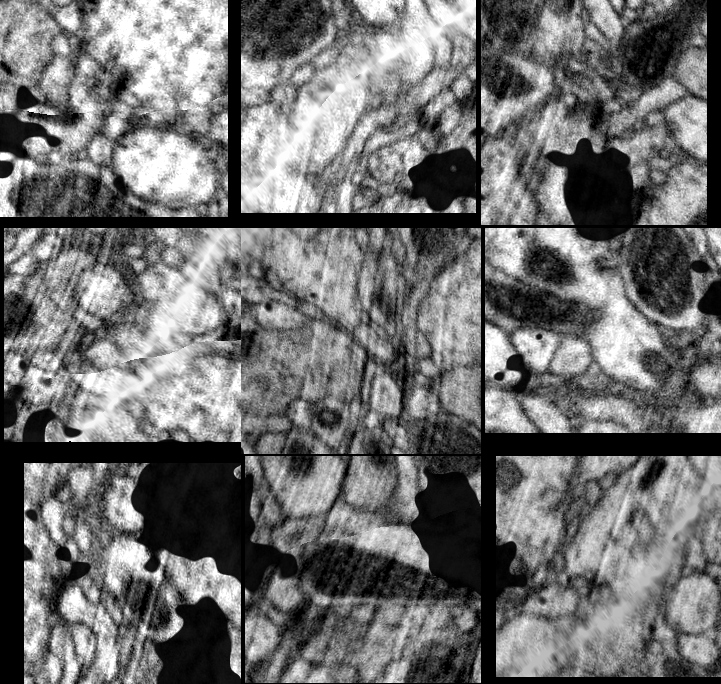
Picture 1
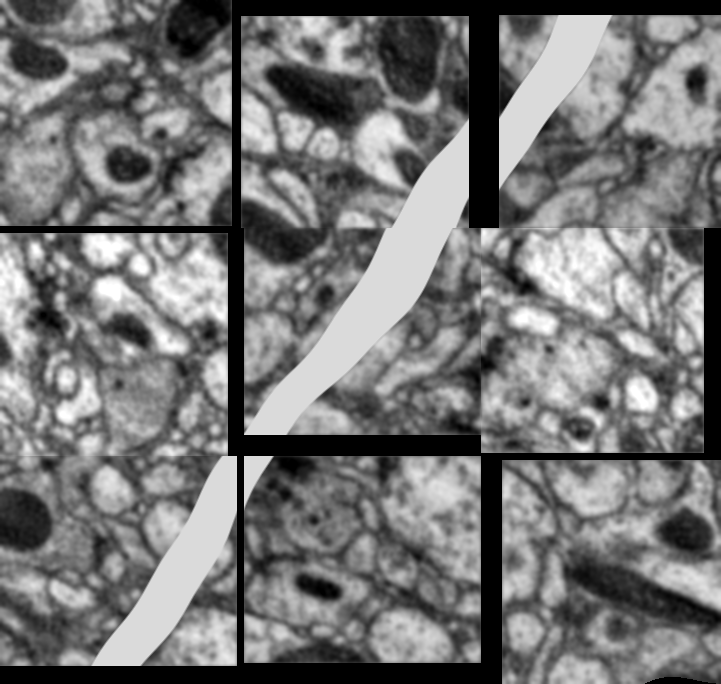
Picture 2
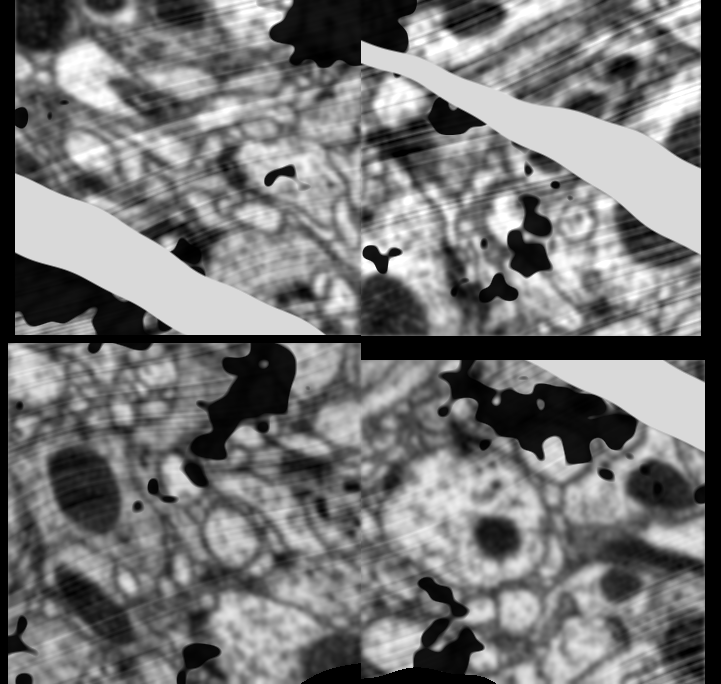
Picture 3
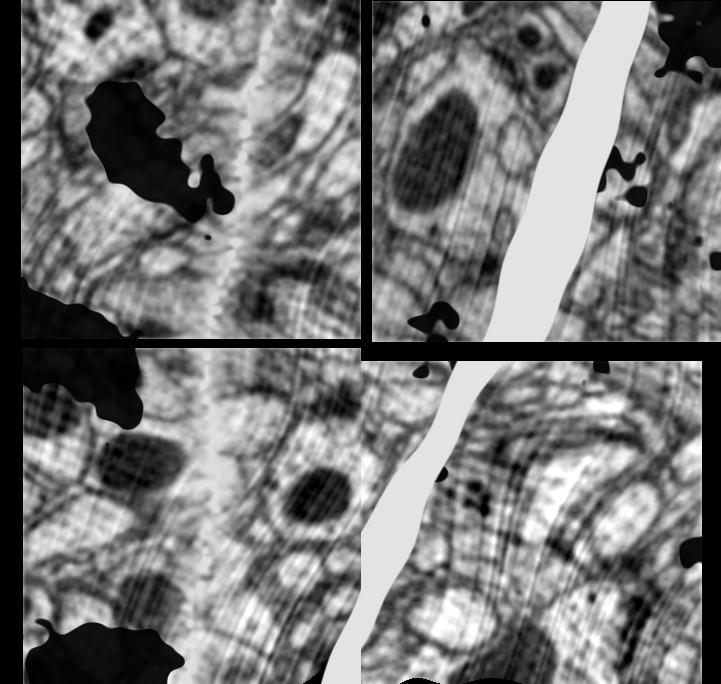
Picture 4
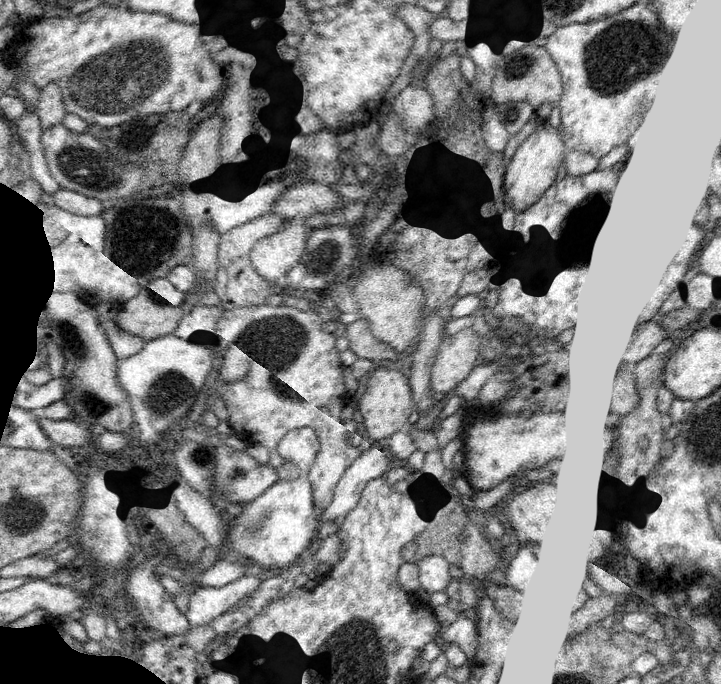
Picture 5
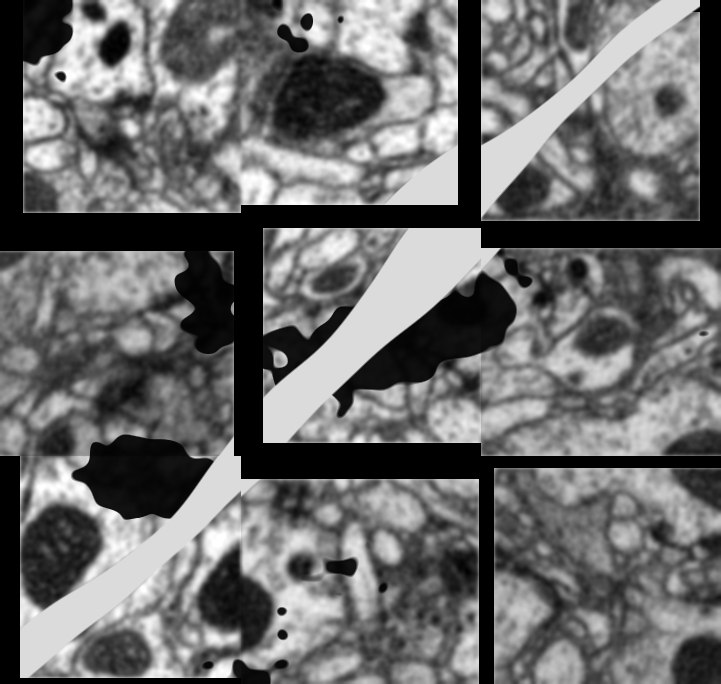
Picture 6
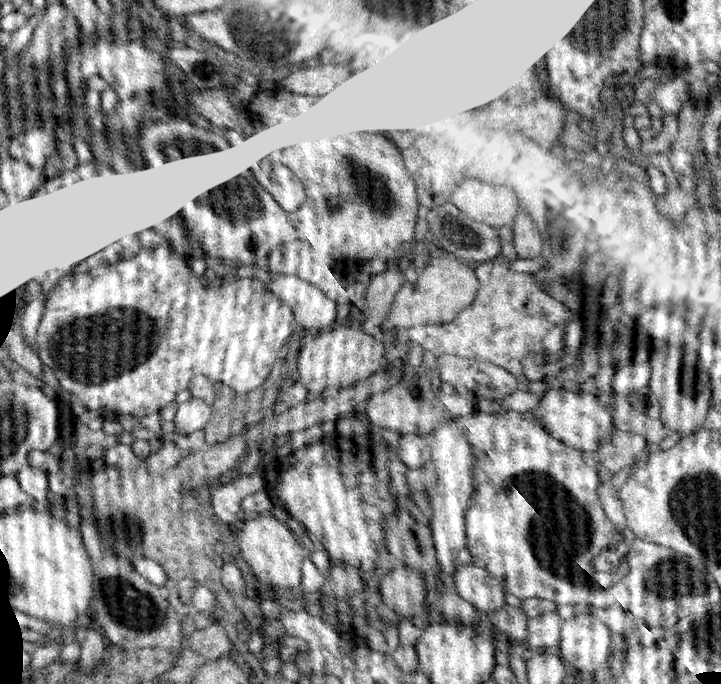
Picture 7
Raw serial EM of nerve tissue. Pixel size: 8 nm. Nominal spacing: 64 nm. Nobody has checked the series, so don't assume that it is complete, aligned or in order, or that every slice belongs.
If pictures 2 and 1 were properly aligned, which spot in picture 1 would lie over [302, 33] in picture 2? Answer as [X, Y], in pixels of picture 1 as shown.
[535, 248]

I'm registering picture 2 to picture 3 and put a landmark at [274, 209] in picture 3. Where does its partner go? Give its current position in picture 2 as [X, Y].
[557, 310]

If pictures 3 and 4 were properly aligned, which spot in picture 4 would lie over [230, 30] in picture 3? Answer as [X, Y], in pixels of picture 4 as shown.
[236, 36]

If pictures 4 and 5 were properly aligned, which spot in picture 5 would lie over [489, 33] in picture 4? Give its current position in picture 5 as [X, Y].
[209, 410]

